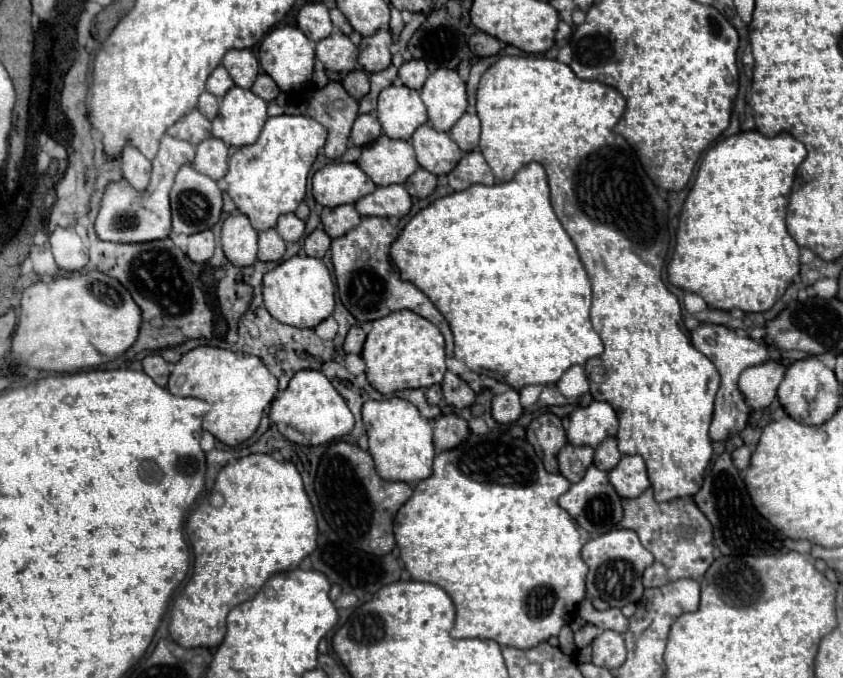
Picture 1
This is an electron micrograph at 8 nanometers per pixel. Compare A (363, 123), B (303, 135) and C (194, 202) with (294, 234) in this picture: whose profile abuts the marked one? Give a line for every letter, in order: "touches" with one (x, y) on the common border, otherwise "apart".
A: apart
B: touches (282, 214)
C: apart

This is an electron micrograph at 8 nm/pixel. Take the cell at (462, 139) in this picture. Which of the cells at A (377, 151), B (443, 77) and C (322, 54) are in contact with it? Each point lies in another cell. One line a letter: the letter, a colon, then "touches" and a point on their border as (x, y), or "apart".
A: apart
B: touches (457, 120)
C: apart

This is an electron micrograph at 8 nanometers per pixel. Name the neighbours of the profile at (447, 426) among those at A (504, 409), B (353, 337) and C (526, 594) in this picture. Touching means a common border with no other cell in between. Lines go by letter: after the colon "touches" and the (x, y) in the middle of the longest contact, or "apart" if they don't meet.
A: apart
B: apart
C: touches (455, 446)

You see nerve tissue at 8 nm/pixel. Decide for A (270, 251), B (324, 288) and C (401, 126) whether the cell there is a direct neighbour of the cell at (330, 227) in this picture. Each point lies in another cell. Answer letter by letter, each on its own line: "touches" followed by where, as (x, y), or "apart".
A: apart
B: apart
C: apart

